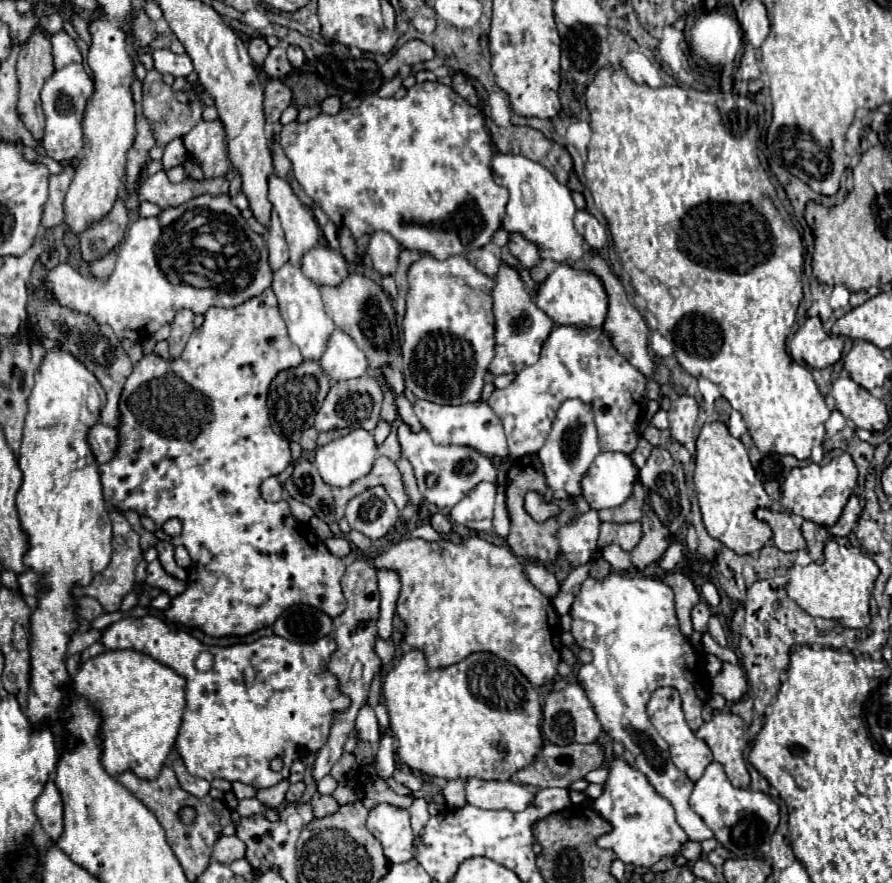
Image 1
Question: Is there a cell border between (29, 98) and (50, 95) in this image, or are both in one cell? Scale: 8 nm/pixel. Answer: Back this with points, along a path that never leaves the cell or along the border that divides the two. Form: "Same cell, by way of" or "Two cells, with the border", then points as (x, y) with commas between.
Two cells, with the border (41, 142), (44, 138), (44, 129), (46, 122), (42, 111), (40, 93), (43, 89), (43, 86), (45, 85), (45, 82), (53, 75), (54, 69)

